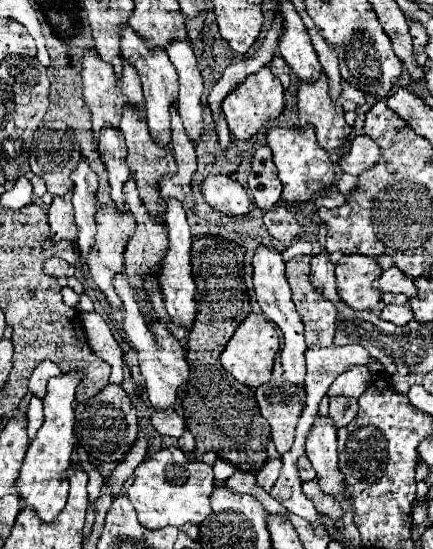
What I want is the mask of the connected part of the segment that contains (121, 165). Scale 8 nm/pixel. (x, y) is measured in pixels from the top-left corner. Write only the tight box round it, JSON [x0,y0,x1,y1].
[99,129,129,211]

